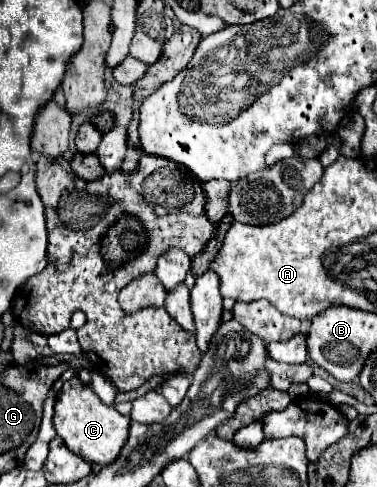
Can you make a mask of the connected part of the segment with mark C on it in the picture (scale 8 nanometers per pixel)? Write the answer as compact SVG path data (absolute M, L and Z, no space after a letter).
M78 377L64 383L62 393L56 399L54 407L54 427L58 435L66 441L68 449L80 455L86 463L92 465L110 465L118 459L122 447L128 441L130 417L118 413L114 407L104 405L92 387L82 385Z

